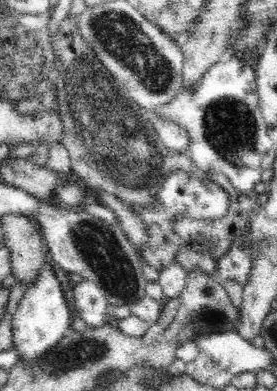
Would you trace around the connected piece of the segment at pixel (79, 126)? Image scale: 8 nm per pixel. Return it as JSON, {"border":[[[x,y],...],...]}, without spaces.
{"border":[[[67,16],[59,23],[56,39],[56,53],[62,61],[58,80],[55,82],[58,89],[56,109],[63,120],[62,143],[71,158],[71,169],[80,178],[78,181],[81,184],[86,182],[84,186],[87,189],[104,190],[130,205],[151,206],[162,189],[166,177],[171,173],[184,171],[192,174],[198,171],[189,154],[172,151],[160,142],[148,111],[140,108],[130,99],[127,91],[114,80],[104,68],[104,64],[96,58],[92,47],[84,42],[78,31],[76,16]]]}

